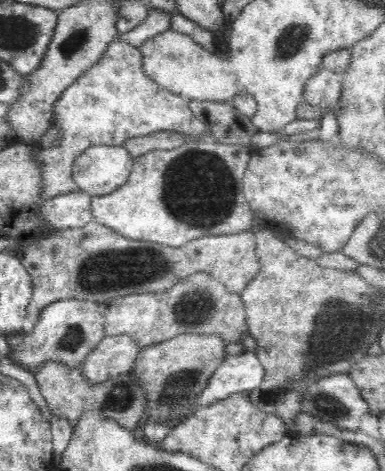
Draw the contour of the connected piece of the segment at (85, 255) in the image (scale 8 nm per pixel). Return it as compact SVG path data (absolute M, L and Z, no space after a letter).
M94 220L82 228L51 231L49 238L43 238L43 240L26 246L17 252L16 256L32 278L33 294L25 312L25 318L33 324L38 321L43 308L52 302L77 299L105 304L112 298L131 293L160 293L168 291L174 284L177 284L179 279L200 272L213 275L217 281L225 285L225 289L241 294L261 268L256 255L256 234L251 231L197 238L179 248L173 248L154 242L124 238L115 230Z

